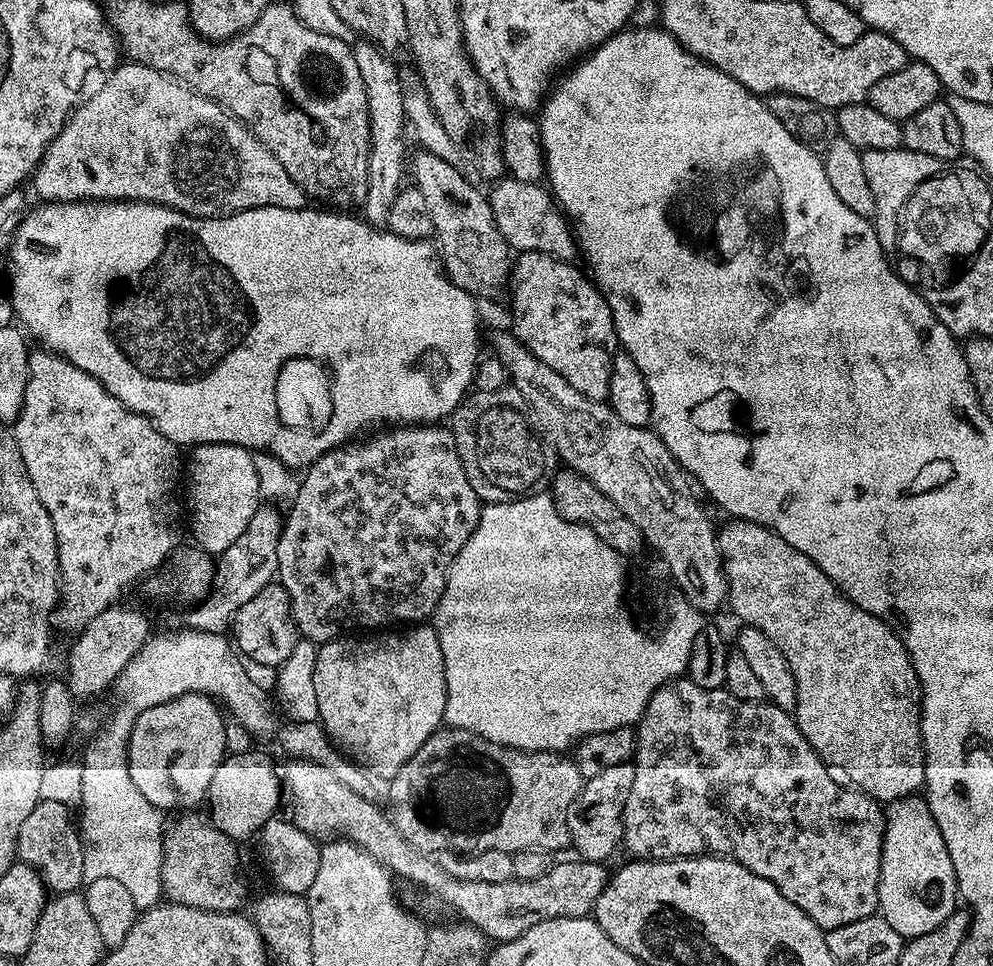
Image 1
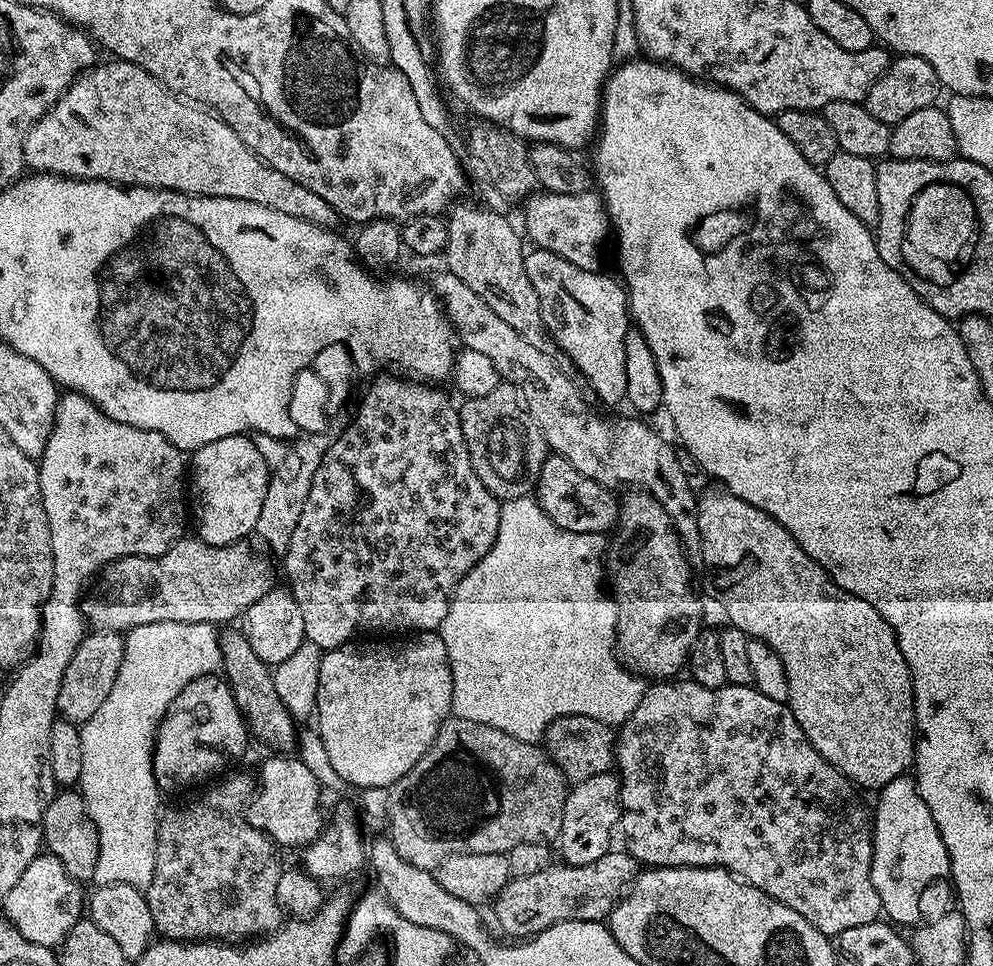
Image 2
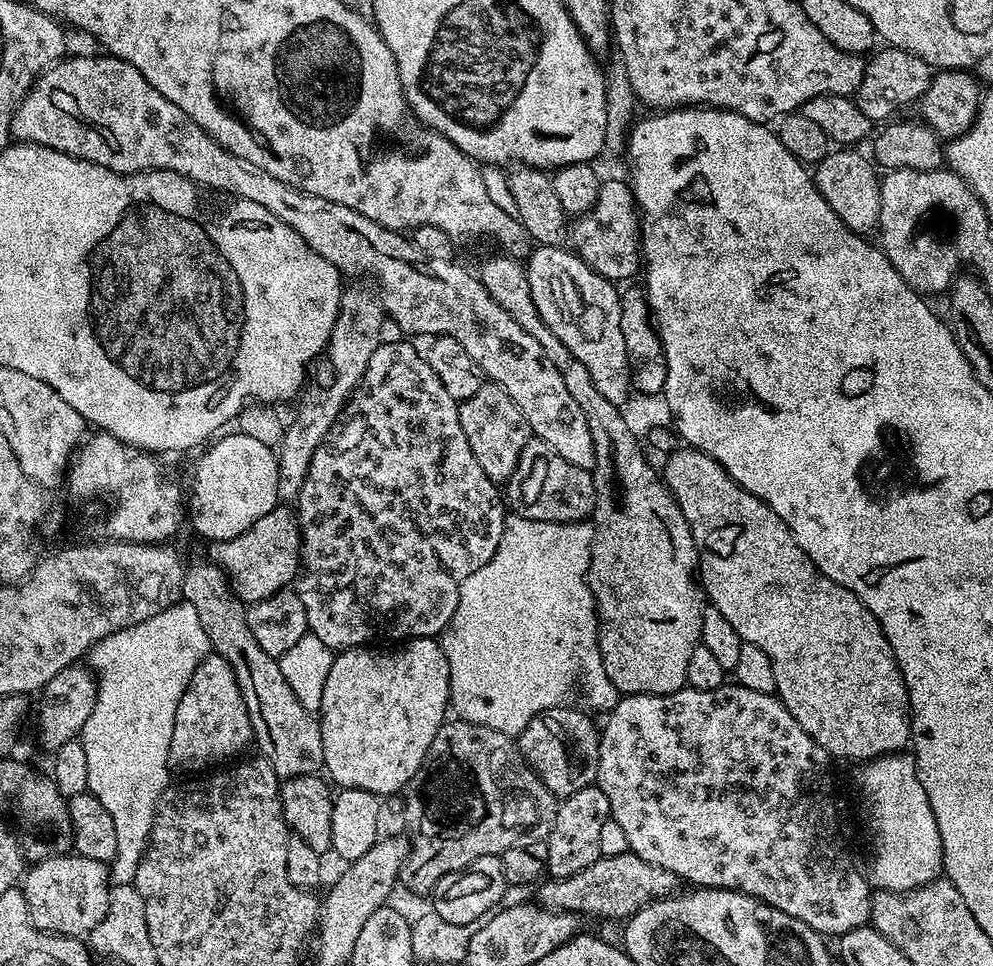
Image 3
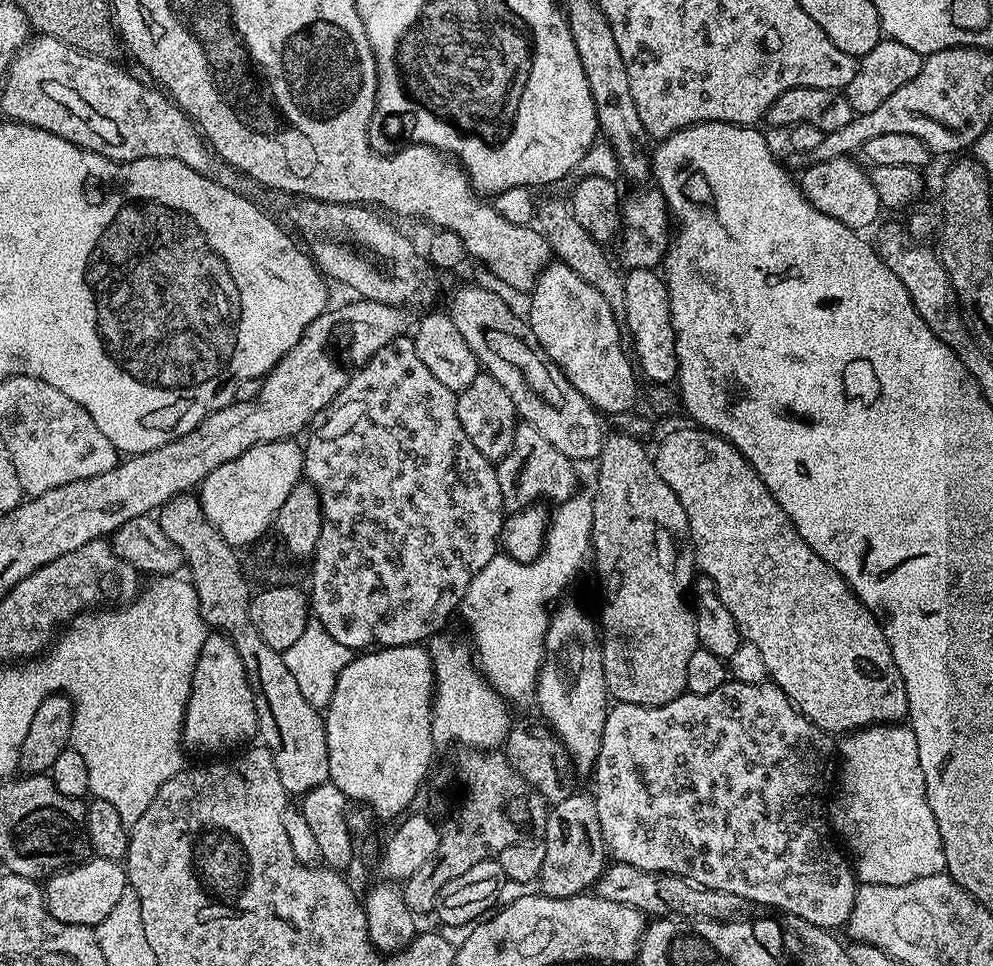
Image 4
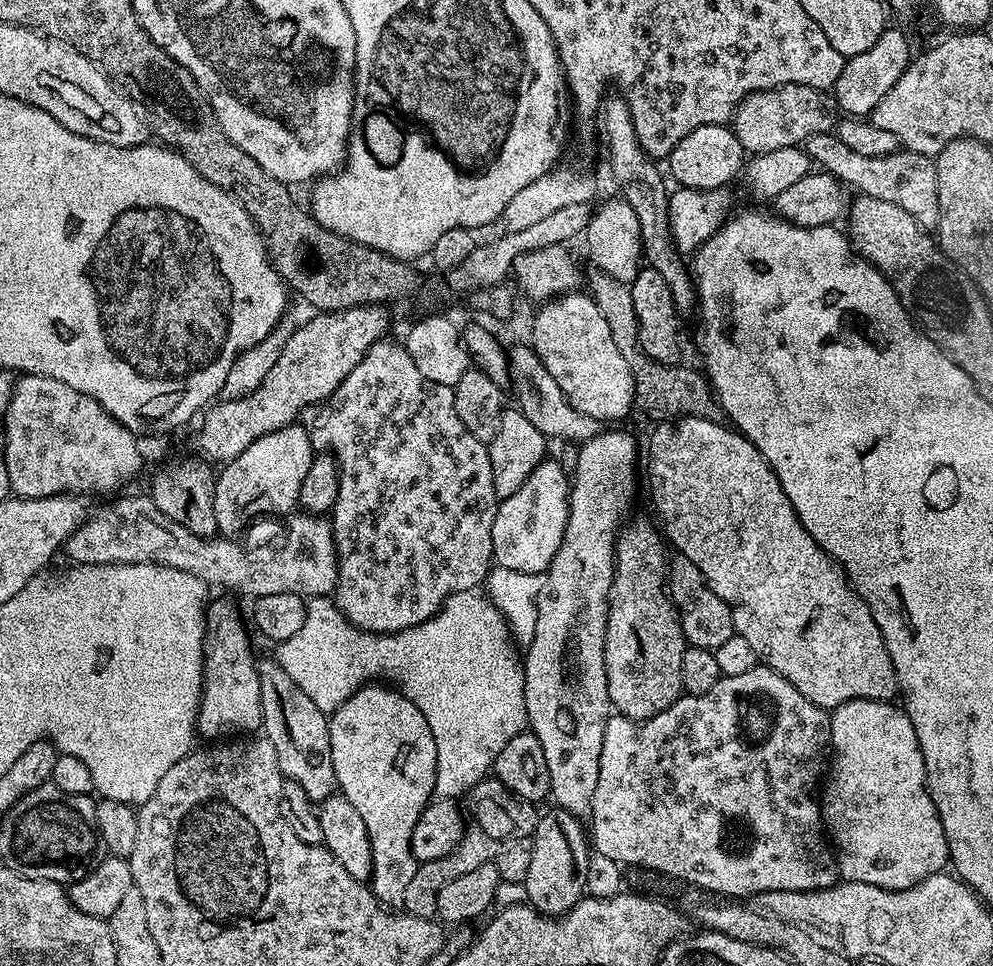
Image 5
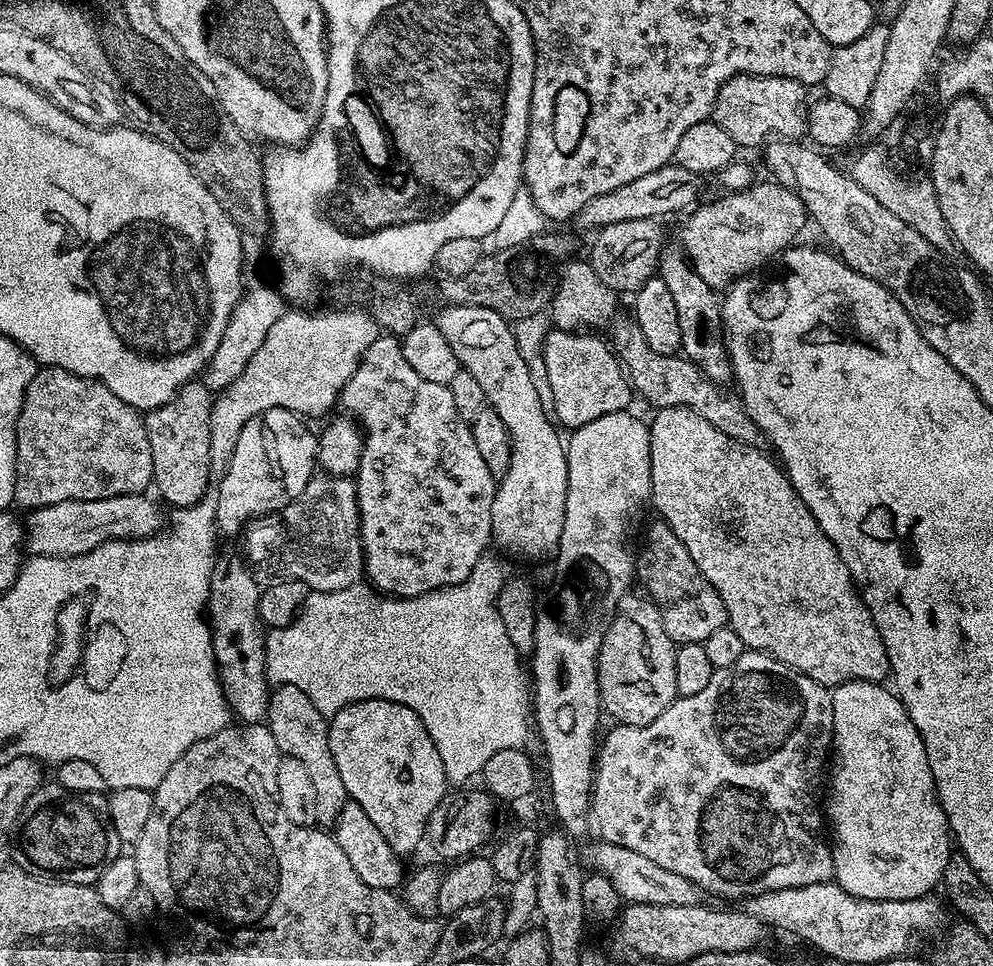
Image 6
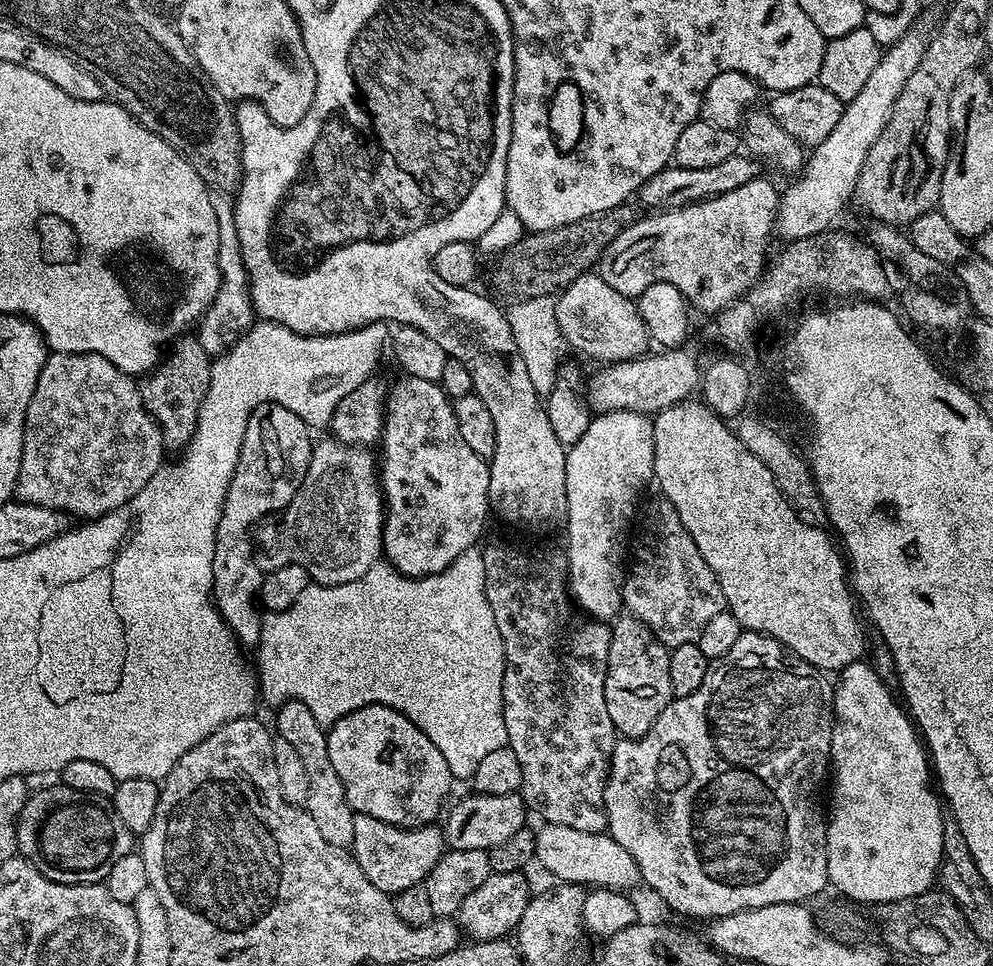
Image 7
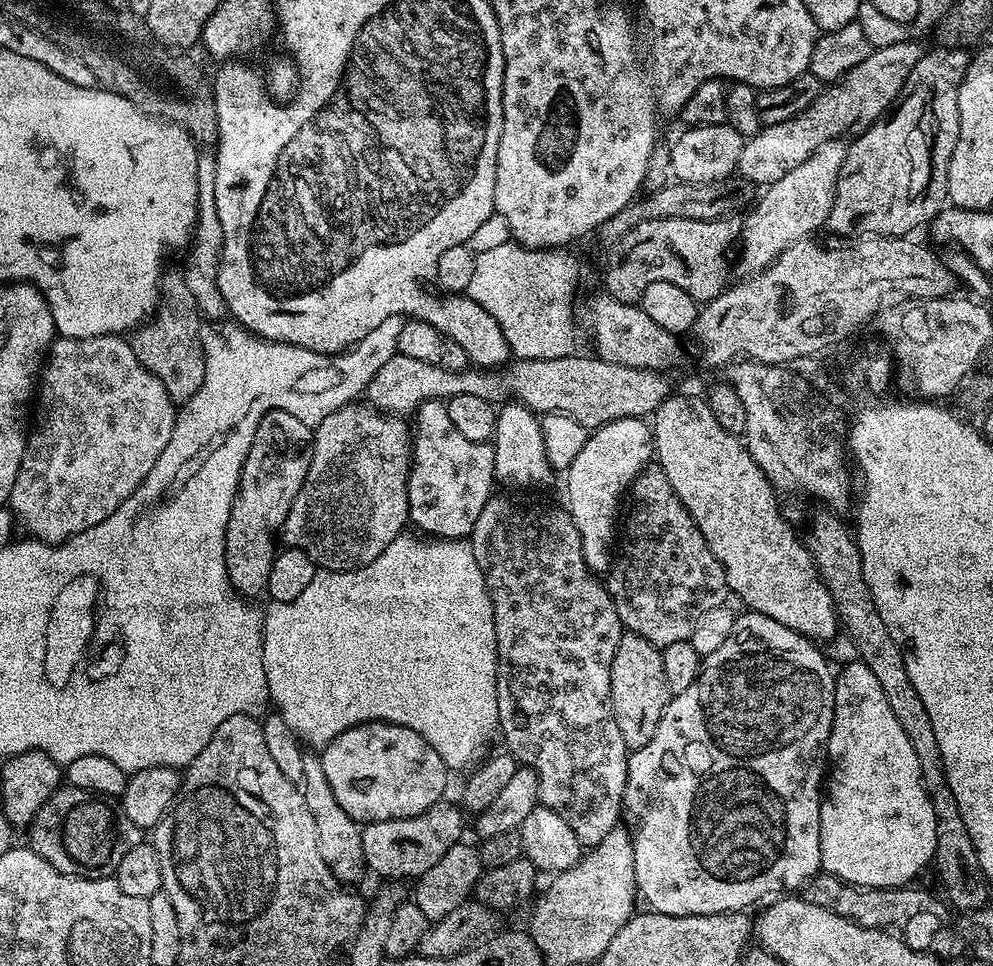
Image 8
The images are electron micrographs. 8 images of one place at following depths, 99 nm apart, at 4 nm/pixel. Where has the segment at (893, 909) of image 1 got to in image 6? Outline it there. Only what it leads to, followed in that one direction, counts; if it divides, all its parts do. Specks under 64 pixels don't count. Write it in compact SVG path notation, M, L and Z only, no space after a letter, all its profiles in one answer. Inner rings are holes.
M851 680L845 684L835 685L831 689L832 713L832 746L834 749L834 764L836 773L832 776L832 785L826 788L826 820L830 825L830 847L832 849L832 875L834 883L846 894L854 894L858 898L871 900L913 900L919 896L927 896L933 891L932 887L939 885L944 879L944 867L948 861L954 844L950 839L948 819L936 796L934 774L930 774L930 762L926 758L926 746L910 718L906 714L904 703L891 687L883 688L883 683L874 680Z

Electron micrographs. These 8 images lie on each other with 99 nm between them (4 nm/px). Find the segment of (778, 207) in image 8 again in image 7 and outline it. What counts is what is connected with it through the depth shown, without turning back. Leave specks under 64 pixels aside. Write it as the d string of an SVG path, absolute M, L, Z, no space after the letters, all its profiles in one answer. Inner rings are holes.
M917 22L902 34L891 46L881 55L878 66L874 66L874 74L870 74L870 79L866 81L866 86L862 86L858 98L847 101L844 105L842 118L838 118L838 126L826 137L826 142L822 142L818 147L811 149L807 153L802 171L798 178L788 189L783 189L780 197L780 208L776 212L776 232L785 236L785 241L805 240L811 236L817 236L829 231L836 220L836 215L843 210L856 195L856 183L858 174L862 174L862 166L866 162L866 154L874 142L882 134L890 114L894 110L894 102L898 102L898 94L902 94L902 88L910 79L910 74L918 70L918 62L922 62L922 54L926 54L926 46L930 39L930 28L923 22Z

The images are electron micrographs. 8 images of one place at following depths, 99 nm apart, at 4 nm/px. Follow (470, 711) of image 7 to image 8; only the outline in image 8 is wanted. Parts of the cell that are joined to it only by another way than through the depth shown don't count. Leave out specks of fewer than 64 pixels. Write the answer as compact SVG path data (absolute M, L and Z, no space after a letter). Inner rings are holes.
M401 534L394 538L382 550L382 554L368 565L344 571L328 568L317 570L314 578L310 578L310 586L306 586L306 590L302 590L302 594L298 594L294 602L272 600L269 608L263 609L262 666L266 670L268 699L274 705L275 711L284 719L286 726L290 726L297 739L309 749L323 750L331 740L338 738L338 734L354 726L368 724L371 720L384 720L388 724L413 728L415 732L422 734L422 738L426 738L426 742L430 742L430 746L438 750L438 758L442 758L442 762L449 770L464 767L467 769L485 755L484 747L487 746L488 739L492 735L495 737L500 727L496 689L494 610L488 597L484 575L478 566L478 558L474 558L474 550L467 539L442 540L425 538L420 534L408 535Z

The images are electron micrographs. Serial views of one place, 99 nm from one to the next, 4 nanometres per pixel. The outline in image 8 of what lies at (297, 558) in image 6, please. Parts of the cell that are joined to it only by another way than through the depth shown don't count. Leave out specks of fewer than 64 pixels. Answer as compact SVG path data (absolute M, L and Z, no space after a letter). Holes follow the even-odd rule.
M353 402L346 404L334 410L332 414L326 414L326 418L322 418L322 422L314 429L314 435L310 440L310 451L312 461L308 464L308 473L302 482L302 490L298 490L298 498L294 498L294 502L290 506L290 514L284 520L282 529L282 538L289 547L300 548L307 553L315 563L323 569L334 569L336 571L344 571L346 569L360 568L362 565L368 565L382 554L382 550L386 548L394 540L400 536L409 523L409 506L408 506L408 471L412 465L412 434L410 424L404 418L389 418L387 415L381 414L377 409L373 408L367 402Z

